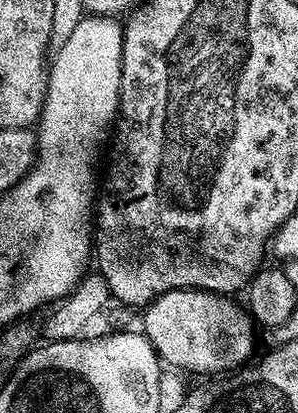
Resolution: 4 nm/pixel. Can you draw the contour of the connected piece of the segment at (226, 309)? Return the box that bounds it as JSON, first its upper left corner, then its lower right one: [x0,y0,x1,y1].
[143,291,255,377]

